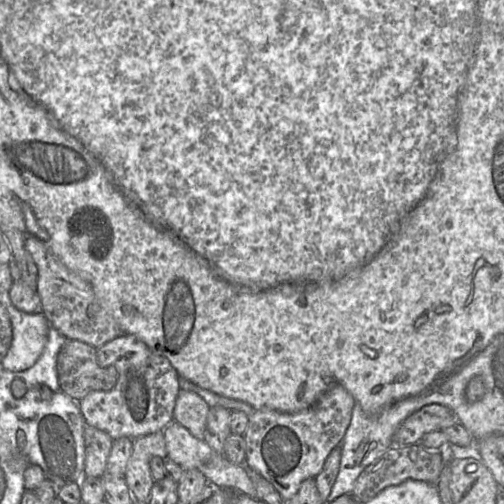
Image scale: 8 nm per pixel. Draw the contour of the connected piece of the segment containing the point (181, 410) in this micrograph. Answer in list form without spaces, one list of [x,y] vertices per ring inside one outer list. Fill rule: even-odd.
[[[180,390],[174,407],[174,420],[195,438],[204,440],[208,404],[196,393]]]

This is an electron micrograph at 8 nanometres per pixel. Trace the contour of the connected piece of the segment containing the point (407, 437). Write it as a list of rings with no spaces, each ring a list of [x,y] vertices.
[[[439,405],[424,406],[407,417],[393,435],[393,446],[417,444],[425,435],[459,421],[455,410]]]

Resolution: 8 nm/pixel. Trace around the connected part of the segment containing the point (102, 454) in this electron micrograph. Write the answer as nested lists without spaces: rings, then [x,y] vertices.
[[[84,421],[84,444],[84,476],[103,477],[106,473],[106,465],[112,449],[113,439],[106,432],[94,428]]]

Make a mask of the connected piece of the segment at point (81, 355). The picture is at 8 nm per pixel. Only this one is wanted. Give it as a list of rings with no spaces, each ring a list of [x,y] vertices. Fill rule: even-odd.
[[[67,339],[56,362],[61,391],[75,402],[89,392],[111,390],[116,382],[116,368],[102,368],[97,363],[97,349],[78,340]]]

